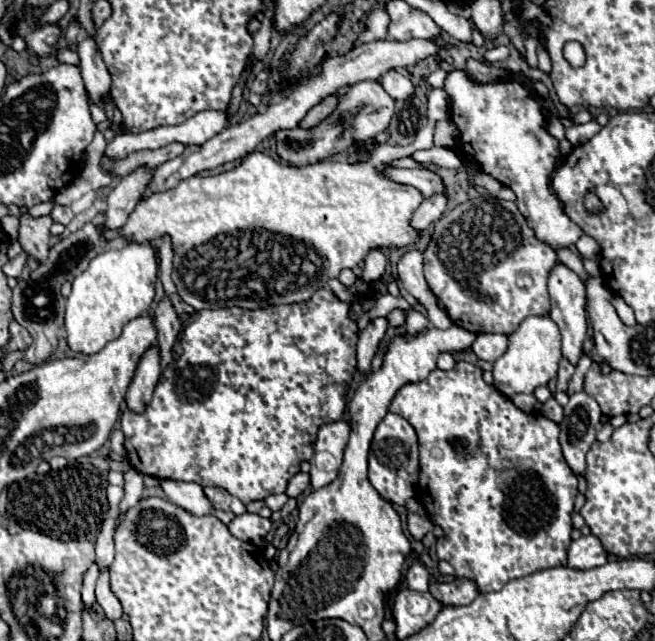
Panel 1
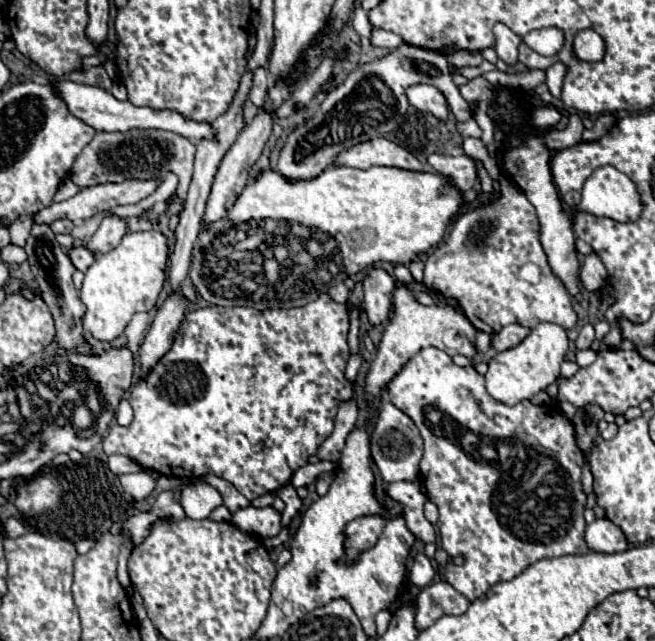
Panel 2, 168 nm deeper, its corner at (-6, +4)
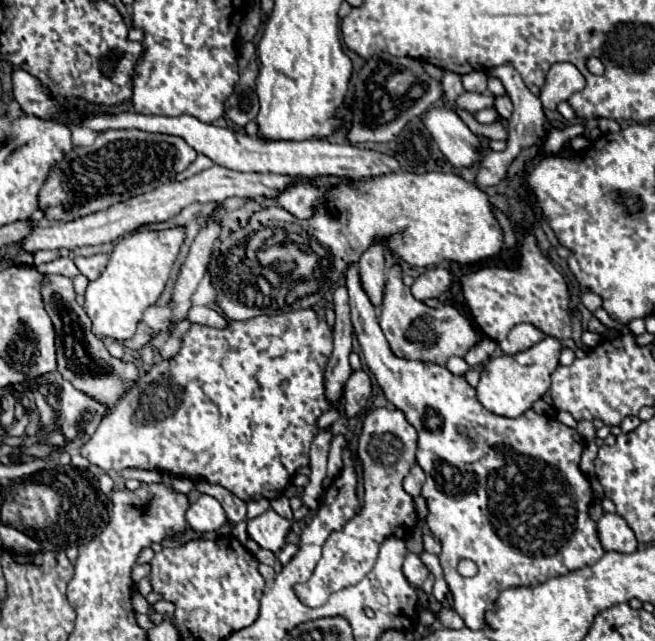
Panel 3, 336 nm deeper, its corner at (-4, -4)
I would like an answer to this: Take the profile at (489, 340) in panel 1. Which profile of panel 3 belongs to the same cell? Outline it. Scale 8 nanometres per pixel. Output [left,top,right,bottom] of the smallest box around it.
[501,323,547,355]

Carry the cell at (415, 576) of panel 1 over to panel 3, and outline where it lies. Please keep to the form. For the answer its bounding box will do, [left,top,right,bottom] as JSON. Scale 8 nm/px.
[403,553,429,587]

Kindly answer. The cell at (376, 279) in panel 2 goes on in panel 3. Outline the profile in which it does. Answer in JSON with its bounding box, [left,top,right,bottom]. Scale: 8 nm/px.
[359,239,385,307]

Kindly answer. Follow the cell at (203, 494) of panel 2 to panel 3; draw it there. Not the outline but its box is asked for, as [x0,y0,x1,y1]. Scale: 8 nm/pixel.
[187,495,227,533]

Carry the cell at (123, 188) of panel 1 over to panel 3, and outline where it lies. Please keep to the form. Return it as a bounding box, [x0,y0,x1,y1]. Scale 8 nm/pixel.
[75,255,107,281]

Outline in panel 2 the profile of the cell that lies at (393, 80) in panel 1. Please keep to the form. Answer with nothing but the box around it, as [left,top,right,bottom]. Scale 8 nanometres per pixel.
[405,83,447,121]

